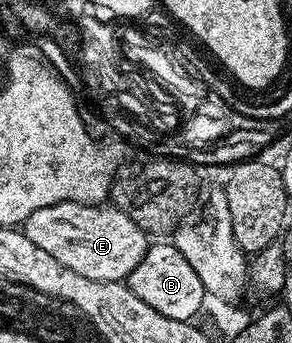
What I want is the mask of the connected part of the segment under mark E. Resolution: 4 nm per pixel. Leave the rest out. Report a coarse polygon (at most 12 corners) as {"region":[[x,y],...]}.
{"region":[[61,202],[24,223],[88,280],[125,282],[148,235],[114,204]]}

